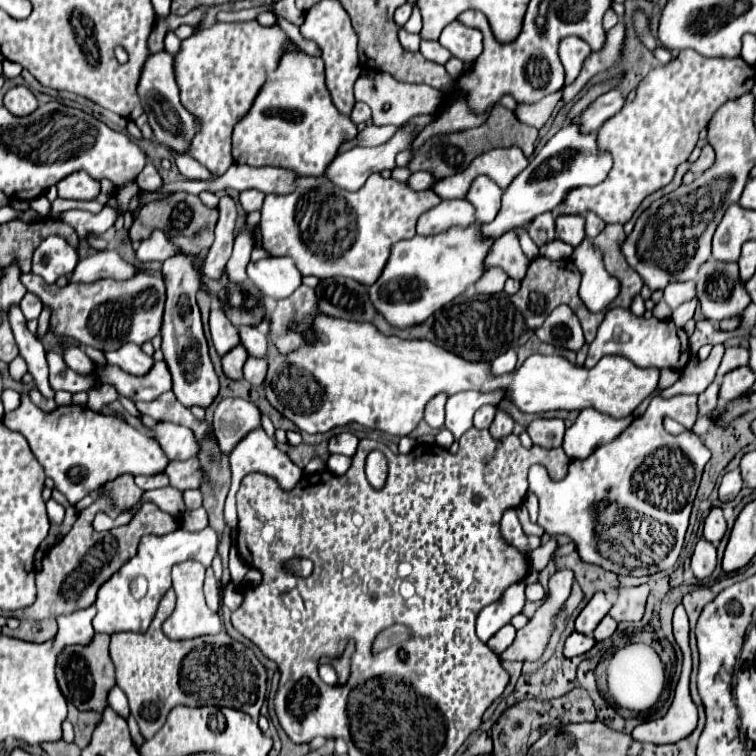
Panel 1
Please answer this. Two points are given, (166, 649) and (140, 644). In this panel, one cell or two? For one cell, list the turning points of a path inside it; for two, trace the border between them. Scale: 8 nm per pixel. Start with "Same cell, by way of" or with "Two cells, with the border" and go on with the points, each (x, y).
Same cell, by way of (153, 651)

